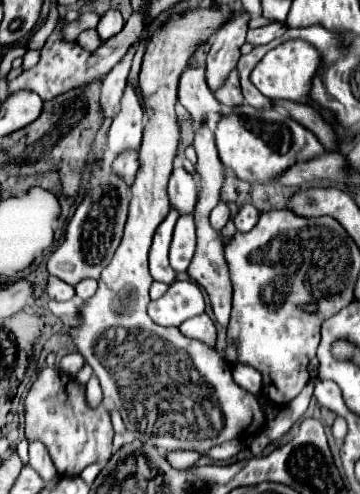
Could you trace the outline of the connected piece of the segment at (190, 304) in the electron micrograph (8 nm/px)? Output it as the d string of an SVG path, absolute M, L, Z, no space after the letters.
M175 281L163 297L149 303L149 317L157 325L179 327L185 319L205 313L201 287L193 281Z

